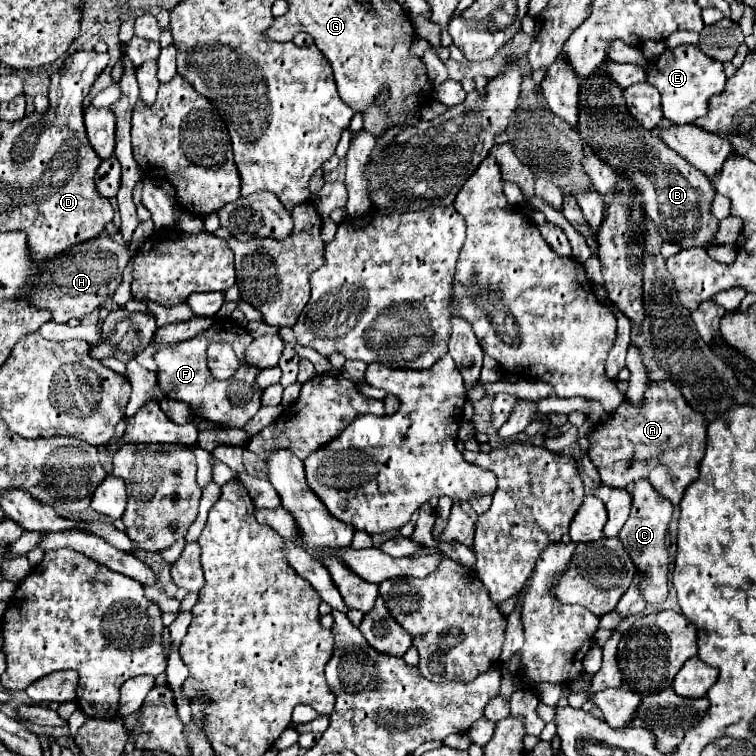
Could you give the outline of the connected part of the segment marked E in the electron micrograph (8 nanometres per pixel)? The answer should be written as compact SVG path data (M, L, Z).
M680 45L666 49L648 67L648 83L654 85L662 95L662 113L674 123L692 123L694 119L708 113L708 99L724 91L726 75L720 61L710 59L698 45Z

